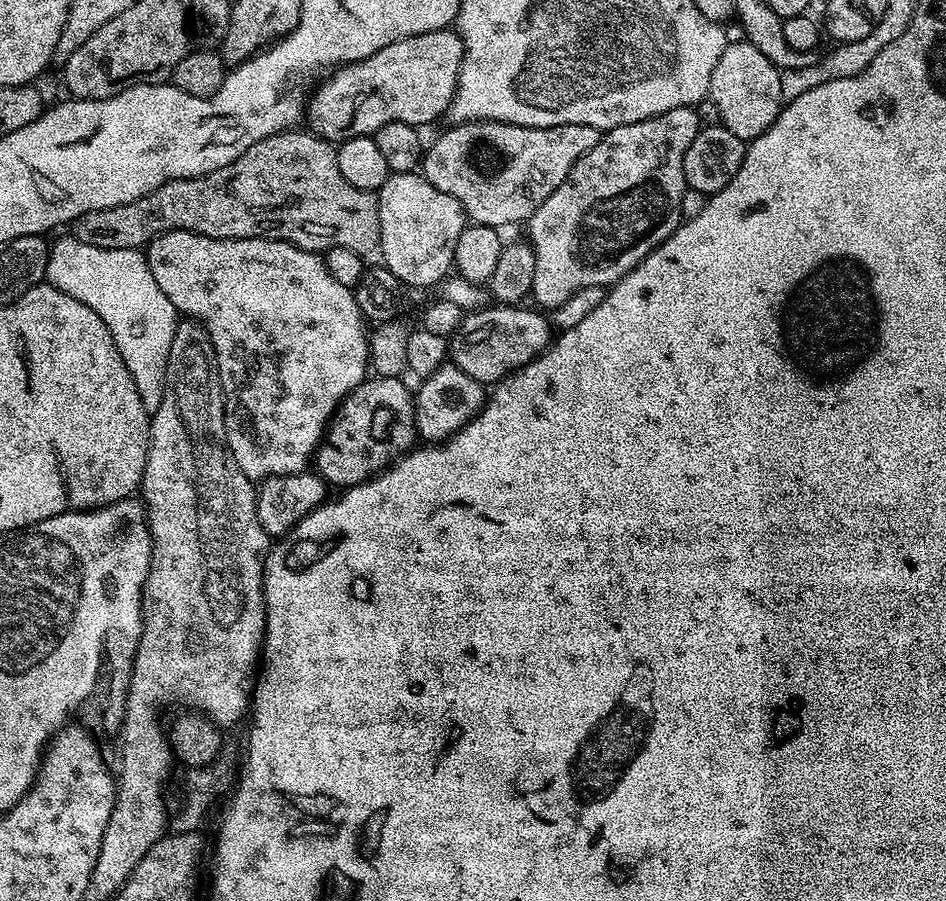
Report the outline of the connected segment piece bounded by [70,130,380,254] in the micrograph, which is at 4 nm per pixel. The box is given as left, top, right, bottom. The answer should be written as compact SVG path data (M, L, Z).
M289 130L262 138L262 142L254 142L246 154L205 176L171 180L134 202L90 210L72 221L71 235L78 242L86 242L86 246L98 246L102 250L140 250L163 232L178 231L223 240L264 236L267 240L285 240L295 248L317 254L334 246L346 246L346 250L361 254L375 253L380 246L377 193L350 186L342 170L338 170L336 148L311 131L300 131Z

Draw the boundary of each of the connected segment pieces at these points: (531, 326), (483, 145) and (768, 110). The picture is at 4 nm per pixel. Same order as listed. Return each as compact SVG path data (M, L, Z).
M481 306L469 311L461 320L450 337L450 360L458 366L458 370L462 370L462 374L470 374L470 378L479 384L495 386L508 373L518 371L541 352L545 352L554 339L554 331L550 320L548 325L547 318L539 316L535 307L488 307Z
M468 120L464 124L452 124L431 145L424 149L422 175L442 194L458 198L464 207L464 215L473 224L485 224L504 230L507 224L523 225L532 217L534 210L562 186L570 170L596 145L601 129L585 124L559 124L549 128L527 128L503 124L493 120Z
M729 41L711 74L708 97L720 112L724 128L746 142L756 140L776 121L782 107L781 71L748 41Z

